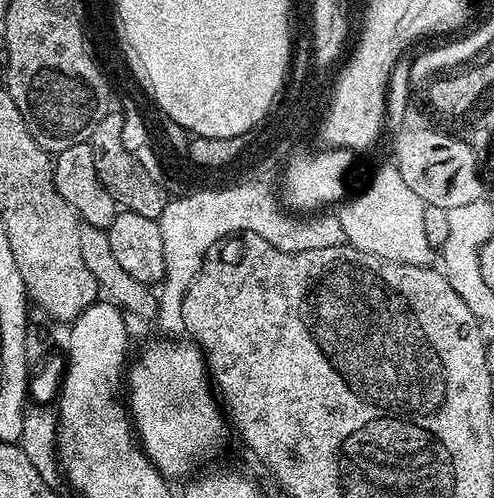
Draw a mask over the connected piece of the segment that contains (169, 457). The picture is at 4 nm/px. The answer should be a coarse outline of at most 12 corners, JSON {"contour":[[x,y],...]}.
{"contour":[[192,340],[151,342],[127,369],[136,436],[188,478],[225,425]]}

